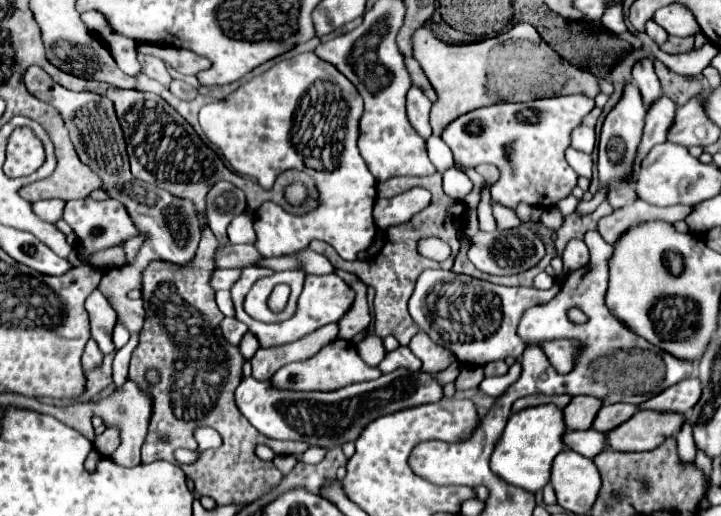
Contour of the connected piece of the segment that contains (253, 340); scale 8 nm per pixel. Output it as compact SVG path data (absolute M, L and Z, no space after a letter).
M248 331L246 335L242 337L242 341L240 341L239 347L245 359L249 360L254 356L256 351L260 348L260 345L256 336Z

